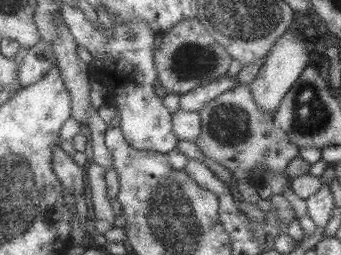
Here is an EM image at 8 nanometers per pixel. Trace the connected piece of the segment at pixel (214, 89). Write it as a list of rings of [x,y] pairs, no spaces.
[[[237,75],[234,77],[227,76],[214,80],[206,85],[201,85],[191,92],[187,92],[180,96],[179,108],[188,111],[201,112],[201,109],[207,106],[207,103],[211,100],[216,99],[221,96],[227,90],[239,86],[239,78]]]

